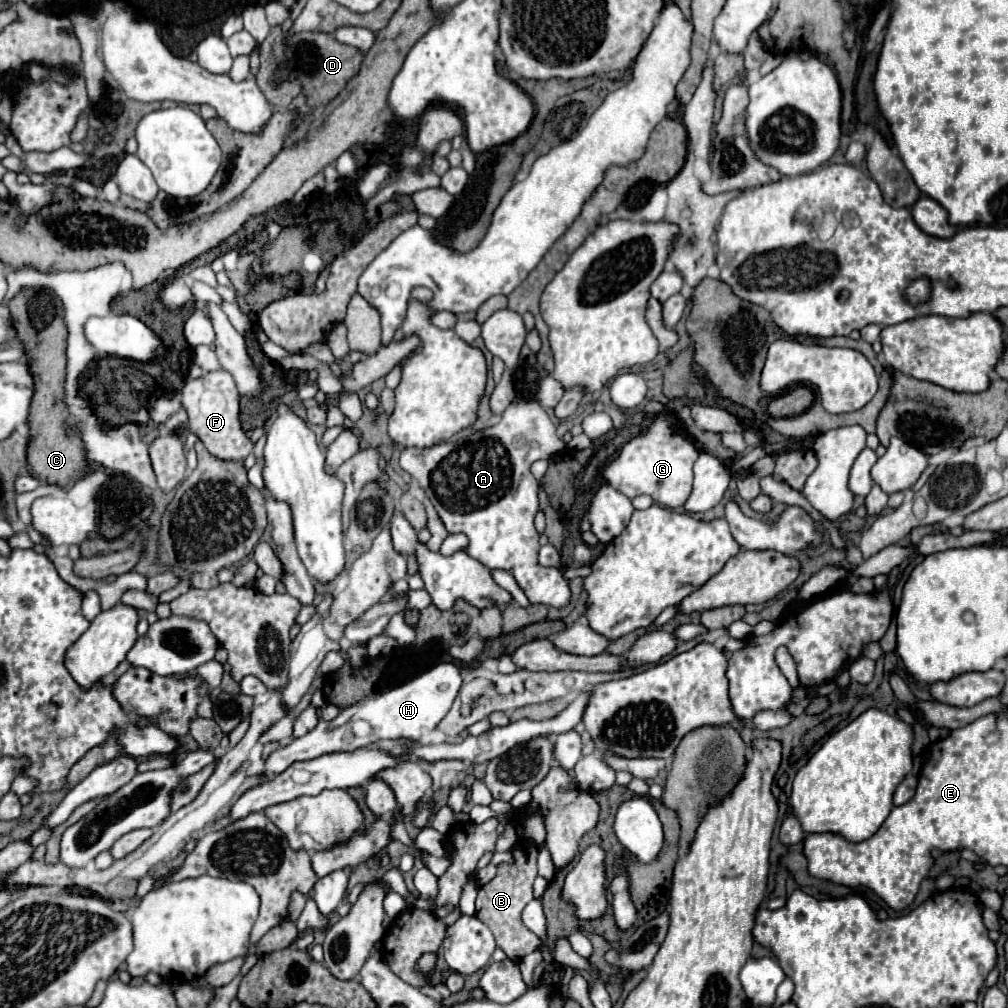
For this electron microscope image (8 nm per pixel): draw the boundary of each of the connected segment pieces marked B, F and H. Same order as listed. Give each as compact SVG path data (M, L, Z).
M532 841L518 843L512 849L512 855L514 855L514 861L512 863L500 863L496 877L478 889L476 917L484 925L490 927L490 931L496 937L498 947L508 955L508 959L520 961L524 955L540 949L540 945L542 945L538 941L538 937L530 929L526 929L522 923L522 911L533 899L533 883L538 876L538 845L534 845Z
M220 369L214 373L206 373L198 379L186 381L180 389L180 395L182 407L188 413L188 431L204 443L210 455L222 461L242 461L246 455L252 453L254 445L242 431L238 419L238 389L228 371Z
M438 663L436 667L428 669L426 673L414 677L412 681L384 691L372 699L360 701L340 711L334 721L318 721L318 725L300 739L294 739L290 745L278 747L268 755L264 761L262 775L272 777L282 773L294 761L314 759L326 753L338 751L354 751L358 747L366 747L380 739L410 739L418 741L424 731L432 731L444 715L450 711L458 691L462 685L460 665L458 663Z

